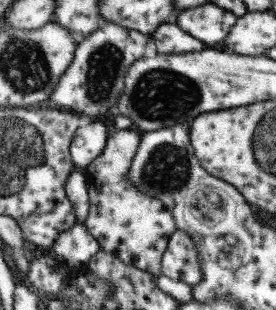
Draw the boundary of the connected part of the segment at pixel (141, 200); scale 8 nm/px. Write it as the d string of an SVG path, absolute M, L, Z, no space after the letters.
M134 127L128 129L117 130L108 136L108 140L104 150L98 158L95 158L83 170L86 178L86 186L88 186L88 194L90 194L90 211L86 217L85 225L90 234L98 241L103 251L117 255L117 257L128 266L135 266L144 272L154 274L160 277L162 274L161 260L166 250L170 235L174 233L176 228L176 220L170 213L168 207L162 204L162 199L146 195L142 193L130 179L128 179L128 170L130 170L134 155L138 150L141 140L141 131Z

